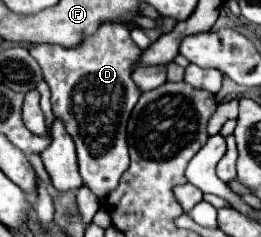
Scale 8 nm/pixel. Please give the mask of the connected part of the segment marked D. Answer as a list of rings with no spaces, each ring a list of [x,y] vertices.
[[[103,23],[95,35],[83,39],[77,47],[33,45],[29,53],[41,65],[43,79],[51,87],[55,117],[63,121],[67,133],[75,141],[83,183],[99,199],[105,199],[129,167],[127,121],[141,97],[141,89],[133,85],[131,73],[141,57],[141,49],[133,43],[125,25]]]

